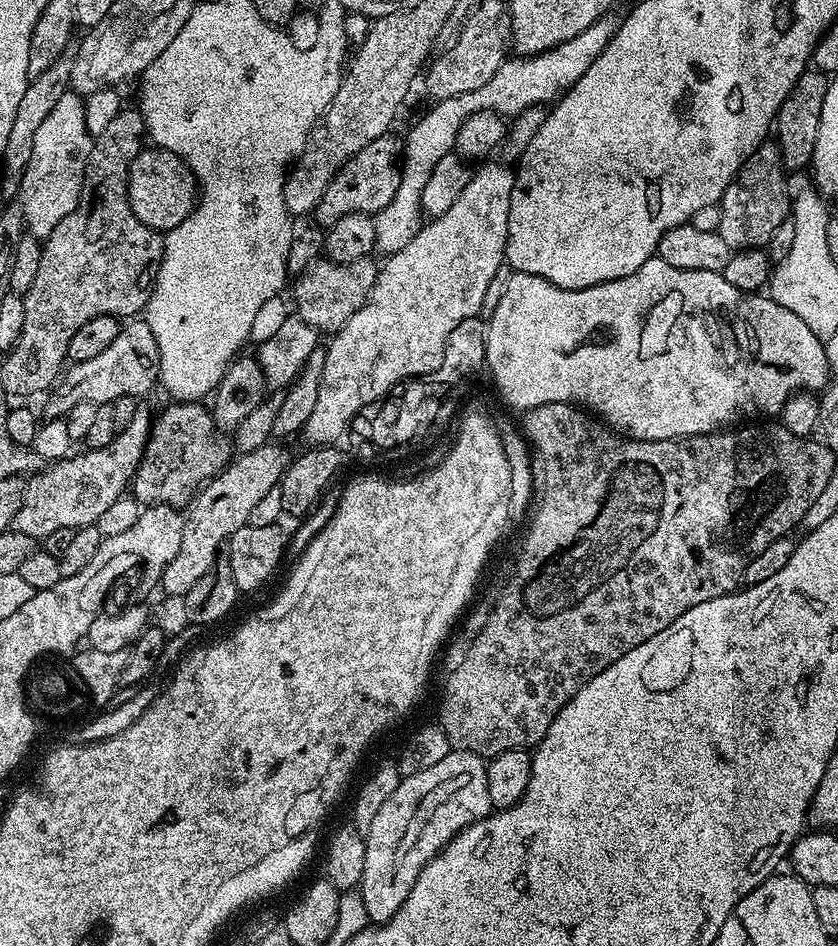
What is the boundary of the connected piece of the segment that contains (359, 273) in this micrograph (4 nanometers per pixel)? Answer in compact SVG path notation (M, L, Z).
M327 258L305 268L295 277L296 289L292 296L296 299L295 315L301 316L306 323L314 326L317 333L334 334L368 301L370 290L374 290L378 264L375 259L359 260L349 264L339 264Z

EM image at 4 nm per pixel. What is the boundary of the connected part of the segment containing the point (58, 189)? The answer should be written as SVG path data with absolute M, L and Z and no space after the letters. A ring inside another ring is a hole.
M68 90L55 103L42 126L35 131L31 151L26 156L18 202L22 206L27 231L46 238L80 204L84 171L92 149L93 133L88 133L88 116L84 113L85 97Z

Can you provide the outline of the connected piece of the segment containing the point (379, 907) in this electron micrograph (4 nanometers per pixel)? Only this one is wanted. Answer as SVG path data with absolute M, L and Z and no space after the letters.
M453 750L435 766L426 766L426 770L418 770L403 777L398 790L394 790L394 794L386 798L386 803L378 809L374 822L370 822L366 830L366 870L362 870L358 889L366 906L368 919L373 925L386 924L390 918L394 918L394 914L406 902L420 871L454 839L457 832L470 827L476 820L481 820L493 811L490 786L486 786L487 769L485 757Z

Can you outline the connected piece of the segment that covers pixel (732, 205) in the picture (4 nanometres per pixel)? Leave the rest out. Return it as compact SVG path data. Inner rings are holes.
M765 142L755 148L746 162L736 171L726 194L720 199L721 224L719 234L734 250L764 248L774 238L774 230L790 216L790 192L784 181L786 169L780 162L780 149Z

